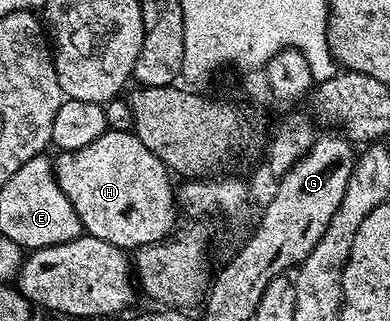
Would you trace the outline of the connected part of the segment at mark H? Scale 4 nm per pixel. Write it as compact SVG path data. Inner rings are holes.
M108 129L102 133L89 147L81 147L78 151L62 151L54 158L55 178L65 191L69 203L73 203L73 211L81 219L84 230L97 239L105 239L105 243L113 243L118 249L134 251L142 245L152 245L162 241L176 228L175 209L177 213L177 189L171 180L172 174L166 165L137 139L134 132Z

